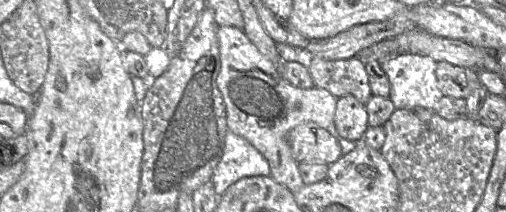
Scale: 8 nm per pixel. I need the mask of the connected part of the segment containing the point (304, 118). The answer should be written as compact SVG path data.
M219 26L217 37L220 48L221 69L217 76L217 86L222 93L227 108L228 129L248 140L268 161L271 175L278 183L291 192L304 186L299 172L299 163L294 159L288 142L289 132L296 126L313 122L326 128L337 137L334 118L338 98L321 87L298 88L284 79L278 68L265 57L250 41L243 30L234 26Z

